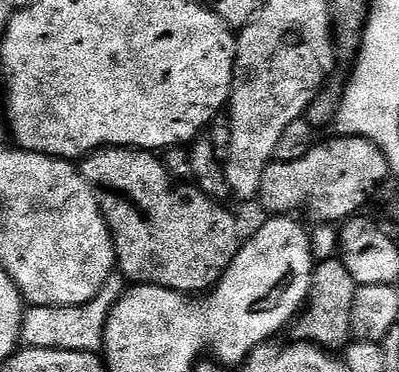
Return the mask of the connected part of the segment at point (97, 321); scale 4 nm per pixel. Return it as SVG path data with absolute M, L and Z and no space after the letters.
M116 273L105 281L101 293L93 301L76 307L33 307L28 306L23 313L24 344L41 349L62 349L62 351L94 351L102 352L105 329L109 321L109 313L123 296L125 280L122 274Z

